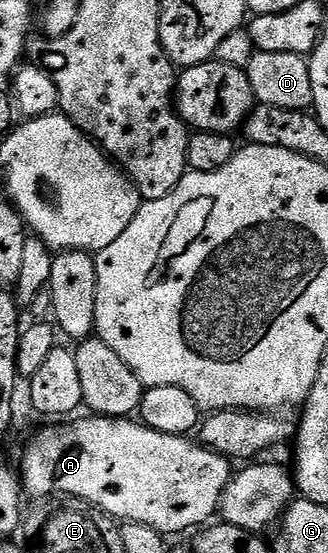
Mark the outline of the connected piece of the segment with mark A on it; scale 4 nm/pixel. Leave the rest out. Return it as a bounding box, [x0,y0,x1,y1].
[18,417,230,536]

